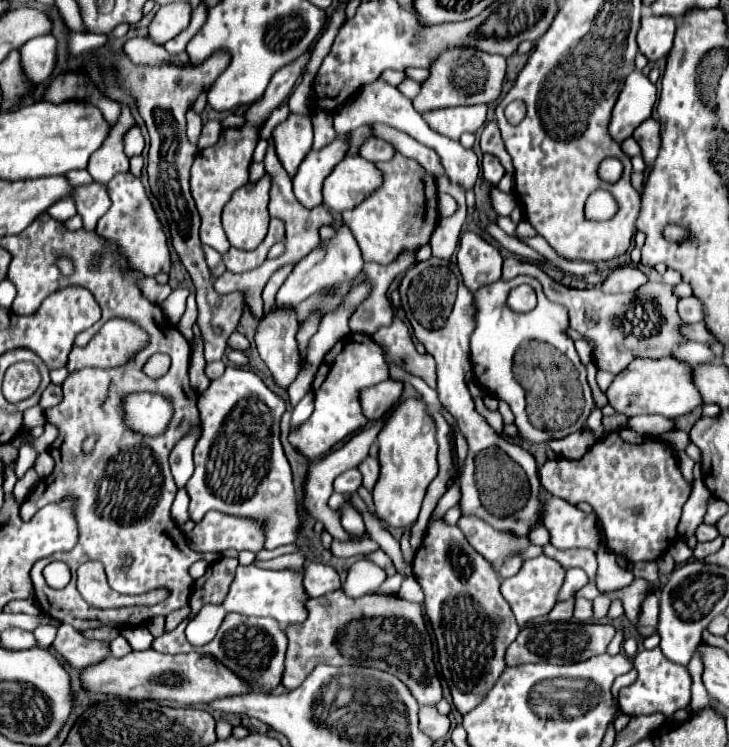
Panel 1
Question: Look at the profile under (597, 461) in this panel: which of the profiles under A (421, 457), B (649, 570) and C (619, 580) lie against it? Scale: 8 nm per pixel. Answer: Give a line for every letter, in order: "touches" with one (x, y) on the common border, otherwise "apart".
A: apart
B: touches (642, 561)
C: touches (610, 549)

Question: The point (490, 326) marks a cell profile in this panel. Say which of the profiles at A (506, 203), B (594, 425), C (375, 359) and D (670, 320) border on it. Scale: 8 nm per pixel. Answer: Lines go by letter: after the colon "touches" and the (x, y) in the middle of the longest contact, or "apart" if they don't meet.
A: apart
B: touches (588, 417)
C: apart
D: touches (543, 293)

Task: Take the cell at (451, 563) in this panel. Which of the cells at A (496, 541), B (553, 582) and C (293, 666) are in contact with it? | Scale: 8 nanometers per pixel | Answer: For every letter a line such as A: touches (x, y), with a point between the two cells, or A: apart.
A: touches (472, 546)
B: touches (508, 604)
C: touches (423, 612)

